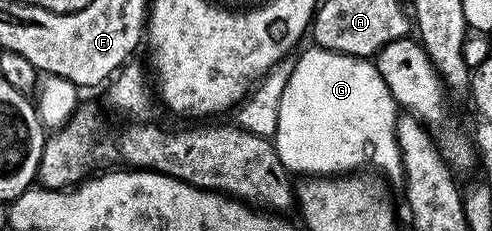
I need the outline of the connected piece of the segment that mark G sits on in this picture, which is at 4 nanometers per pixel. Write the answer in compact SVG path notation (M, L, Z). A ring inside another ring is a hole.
M310 48L300 58L294 59L295 67L289 76L289 84L285 84L285 92L281 92L281 112L277 112L277 128L273 139L277 148L277 156L281 156L281 164L295 176L342 176L364 169L363 165L376 166L387 178L402 179L403 157L397 144L395 124L397 121L397 103L394 96L389 92L385 80L381 80L381 72L377 72L374 61L366 58L354 58L348 54L338 54L318 48Z

